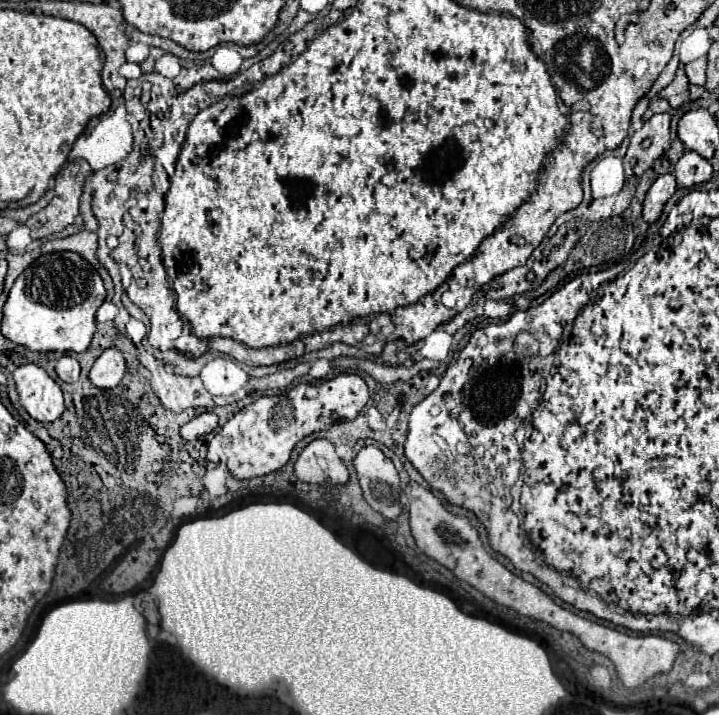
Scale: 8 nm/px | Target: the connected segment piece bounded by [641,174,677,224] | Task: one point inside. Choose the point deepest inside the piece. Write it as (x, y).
(664, 187)

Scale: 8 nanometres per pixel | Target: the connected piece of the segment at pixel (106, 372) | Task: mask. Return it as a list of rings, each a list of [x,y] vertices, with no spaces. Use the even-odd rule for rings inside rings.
[[[117,348],[105,350],[89,372],[89,382],[101,390],[115,388],[125,374],[125,358]]]

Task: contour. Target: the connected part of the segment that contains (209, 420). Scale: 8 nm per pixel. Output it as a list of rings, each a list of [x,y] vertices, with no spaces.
[[[205,412],[205,414],[195,416],[191,422],[187,422],[181,428],[181,438],[187,440],[187,442],[193,442],[197,438],[205,438],[215,428],[217,428],[217,416],[213,412]]]

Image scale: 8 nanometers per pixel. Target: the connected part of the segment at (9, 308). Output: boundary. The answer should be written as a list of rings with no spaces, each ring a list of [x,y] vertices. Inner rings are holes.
[[[75,252],[39,256],[15,280],[3,306],[1,334],[33,352],[83,352],[95,332],[95,312],[105,300],[97,270]]]

